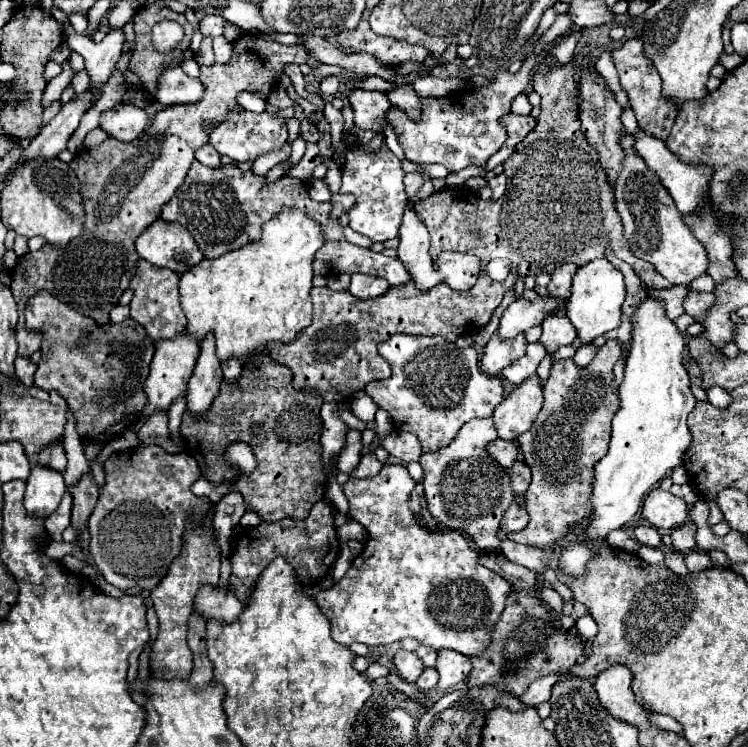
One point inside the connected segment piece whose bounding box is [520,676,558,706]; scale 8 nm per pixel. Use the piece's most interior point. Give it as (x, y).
(539, 692)

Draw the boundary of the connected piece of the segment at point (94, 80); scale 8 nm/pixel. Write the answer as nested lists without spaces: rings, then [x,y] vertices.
[[[72,26],[64,32],[64,36],[66,36],[66,44],[70,46],[70,50],[76,50],[86,62],[86,72],[90,76],[90,90],[94,94],[100,94],[106,82],[110,80],[116,68],[116,62],[120,58],[122,44],[126,40],[124,32],[110,30],[106,38],[98,44],[86,36],[78,36]]]

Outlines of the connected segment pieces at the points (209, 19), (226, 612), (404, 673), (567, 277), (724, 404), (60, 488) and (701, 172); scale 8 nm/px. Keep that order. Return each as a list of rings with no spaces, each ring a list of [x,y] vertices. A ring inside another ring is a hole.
[[[204,14],[200,20],[200,30],[204,36],[220,36],[220,34],[224,34],[226,26],[228,26],[228,22],[224,18],[210,16],[210,14]]]
[[[204,586],[196,594],[194,610],[206,620],[220,620],[222,624],[230,624],[244,612],[244,604],[236,600],[230,590],[210,590],[208,586]]]
[[[406,650],[396,652],[394,666],[398,670],[398,676],[410,684],[414,684],[420,678],[420,674],[424,672],[424,664],[420,662],[420,658],[416,658],[414,652],[406,652]]]
[[[566,264],[566,266],[560,266],[552,272],[552,280],[548,284],[548,292],[552,298],[562,300],[562,302],[568,300],[568,294],[572,288],[572,276],[576,274],[576,270],[578,270],[578,266]]]
[[[710,388],[708,390],[708,402],[716,408],[728,408],[732,404],[732,398],[730,398],[730,392],[724,390],[724,388]]]
[[[34,464],[24,494],[24,508],[28,516],[46,520],[58,508],[64,492],[66,484],[60,472]]]
[[[638,130],[638,132],[634,134],[634,138],[636,138],[636,144],[634,144],[636,152],[644,158],[644,162],[648,164],[648,168],[652,168],[652,170],[660,176],[662,184],[668,188],[670,196],[674,198],[678,210],[680,210],[682,214],[692,214],[692,212],[696,212],[698,206],[700,206],[700,200],[702,200],[704,196],[708,196],[708,180],[710,180],[710,178],[708,178],[708,176],[710,176],[708,172],[710,172],[710,168],[708,168],[708,166],[682,164],[682,162],[666,148],[664,140],[658,140],[658,138],[654,138],[654,136],[648,136],[648,134],[642,132],[642,130]]]

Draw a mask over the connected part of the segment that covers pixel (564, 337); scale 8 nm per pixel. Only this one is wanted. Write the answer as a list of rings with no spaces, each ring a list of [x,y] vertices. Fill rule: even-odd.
[[[548,316],[544,322],[542,322],[542,336],[540,336],[540,342],[546,346],[548,354],[556,352],[560,346],[564,344],[572,344],[574,342],[574,336],[576,336],[576,330],[572,326],[572,322],[566,318],[566,316]]]

